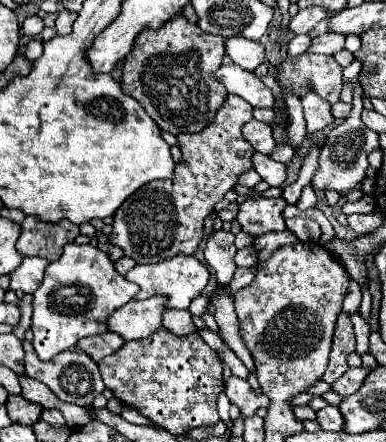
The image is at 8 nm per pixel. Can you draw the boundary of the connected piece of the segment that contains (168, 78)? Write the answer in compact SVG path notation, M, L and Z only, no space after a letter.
M176 16L176 20L162 24L162 28L146 28L146 32L138 34L122 66L120 88L144 106L158 128L174 136L182 132L200 132L210 124L226 96L226 88L218 84L214 76L222 66L222 56L222 36L200 32L186 16Z

